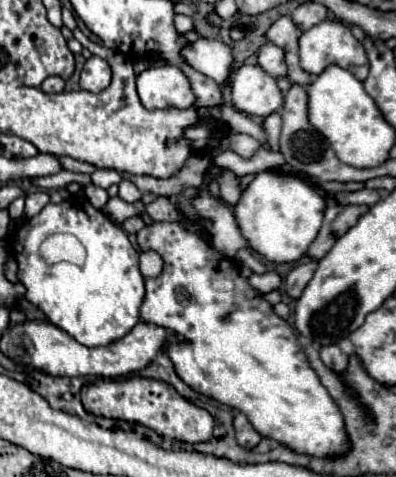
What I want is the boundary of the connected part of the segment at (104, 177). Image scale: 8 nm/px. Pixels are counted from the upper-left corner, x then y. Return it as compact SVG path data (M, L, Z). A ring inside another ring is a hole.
M96 170L92 174L92 182L100 188L110 188L112 184L120 184L122 182L122 174L116 170Z

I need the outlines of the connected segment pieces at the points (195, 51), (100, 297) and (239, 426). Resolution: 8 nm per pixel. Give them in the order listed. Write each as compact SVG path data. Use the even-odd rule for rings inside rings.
M200 38L188 44L182 50L182 56L192 68L196 68L198 72L212 78L218 84L224 84L230 78L234 54L232 54L232 48L220 40Z
M66 200L60 204L46 204L40 214L26 220L16 230L16 244L14 244L14 256L18 262L18 282L26 288L24 298L38 308L46 320L64 332L68 332L76 342L84 346L106 346L118 338L122 338L138 320L138 310L144 300L144 280L140 274L140 254L130 244L124 230L120 230L114 222L110 222L100 210L96 210L88 200ZM56 232L68 232L76 234L84 248L86 248L86 264L84 268L72 266L68 262L54 264L52 268L44 264L44 260L38 256L40 244Z
M236 412L236 416L234 416L234 428L236 428L236 440L238 440L238 444L242 448L256 448L258 442L262 440L262 436L254 430L254 426L250 424L250 420L242 412Z

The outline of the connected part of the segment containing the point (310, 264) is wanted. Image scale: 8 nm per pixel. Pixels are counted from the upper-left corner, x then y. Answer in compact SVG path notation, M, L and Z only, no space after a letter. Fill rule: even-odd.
M304 260L300 266L296 266L288 276L286 276L286 292L292 298L298 298L308 284L308 280L314 276L314 270L318 268L318 260Z

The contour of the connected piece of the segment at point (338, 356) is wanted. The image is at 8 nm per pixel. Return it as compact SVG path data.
M324 346L320 350L320 358L326 366L330 366L330 370L334 370L338 376L346 374L346 366L348 366L348 356L344 352L340 352L338 346Z

